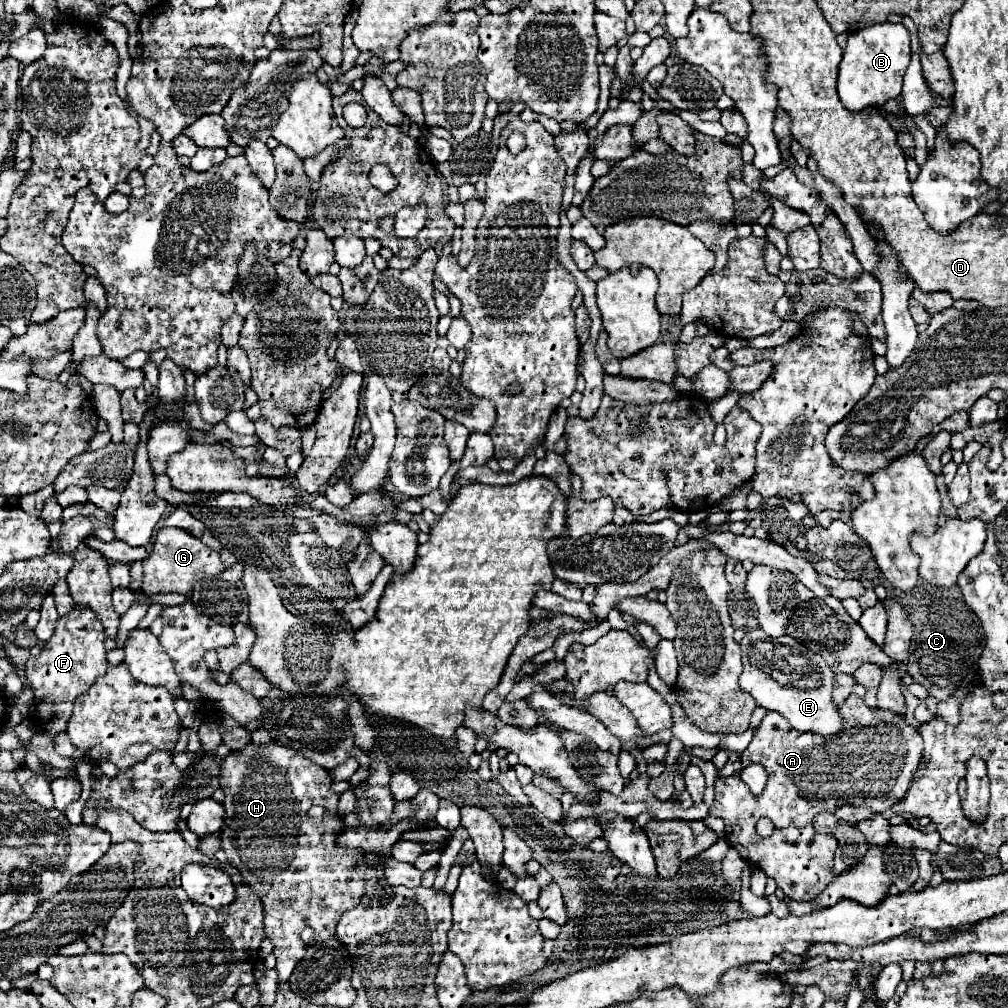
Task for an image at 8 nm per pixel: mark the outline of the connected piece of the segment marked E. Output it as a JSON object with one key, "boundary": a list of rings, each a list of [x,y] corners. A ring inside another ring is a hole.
{"boundary":[[[764,630],[746,632],[742,638],[742,664],[742,690],[750,692],[762,708],[780,712],[794,730],[832,736],[844,728],[844,716],[832,702],[834,684],[830,676],[834,676],[834,672],[828,670],[820,654],[800,646],[800,642],[796,642],[792,636],[784,634],[772,638],[764,634]]]}

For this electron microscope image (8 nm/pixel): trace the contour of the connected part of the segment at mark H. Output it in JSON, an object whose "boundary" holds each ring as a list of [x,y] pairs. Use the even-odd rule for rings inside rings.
{"boundary":[[[270,742],[268,746],[258,746],[258,744],[248,744],[244,750],[238,750],[236,754],[230,754],[222,760],[222,774],[220,774],[220,788],[224,790],[226,798],[224,798],[224,810],[226,810],[226,818],[224,818],[224,826],[222,826],[222,840],[224,840],[224,850],[230,854],[230,864],[234,868],[240,870],[240,874],[244,876],[246,884],[260,896],[262,900],[262,906],[264,906],[264,928],[266,928],[266,936],[272,940],[274,944],[274,956],[276,956],[276,970],[278,970],[278,980],[280,982],[286,982],[294,970],[294,966],[302,960],[304,956],[304,950],[306,950],[306,944],[300,940],[300,932],[304,930],[304,926],[312,926],[314,928],[314,940],[316,942],[324,942],[328,938],[332,938],[336,934],[336,924],[338,920],[342,918],[342,914],[354,906],[358,906],[360,902],[360,896],[364,894],[364,880],[360,876],[356,876],[352,872],[352,866],[356,864],[356,860],[362,858],[362,850],[342,850],[342,848],[336,848],[334,842],[336,842],[336,836],[342,832],[342,818],[336,816],[338,812],[338,794],[334,794],[330,790],[330,784],[332,784],[332,778],[330,774],[314,764],[312,760],[304,758],[300,752],[296,752],[294,748],[286,748],[282,744],[276,744],[276,742]],[[310,806],[324,806],[326,808],[326,814],[322,818],[310,818],[308,816],[308,808]]]}

